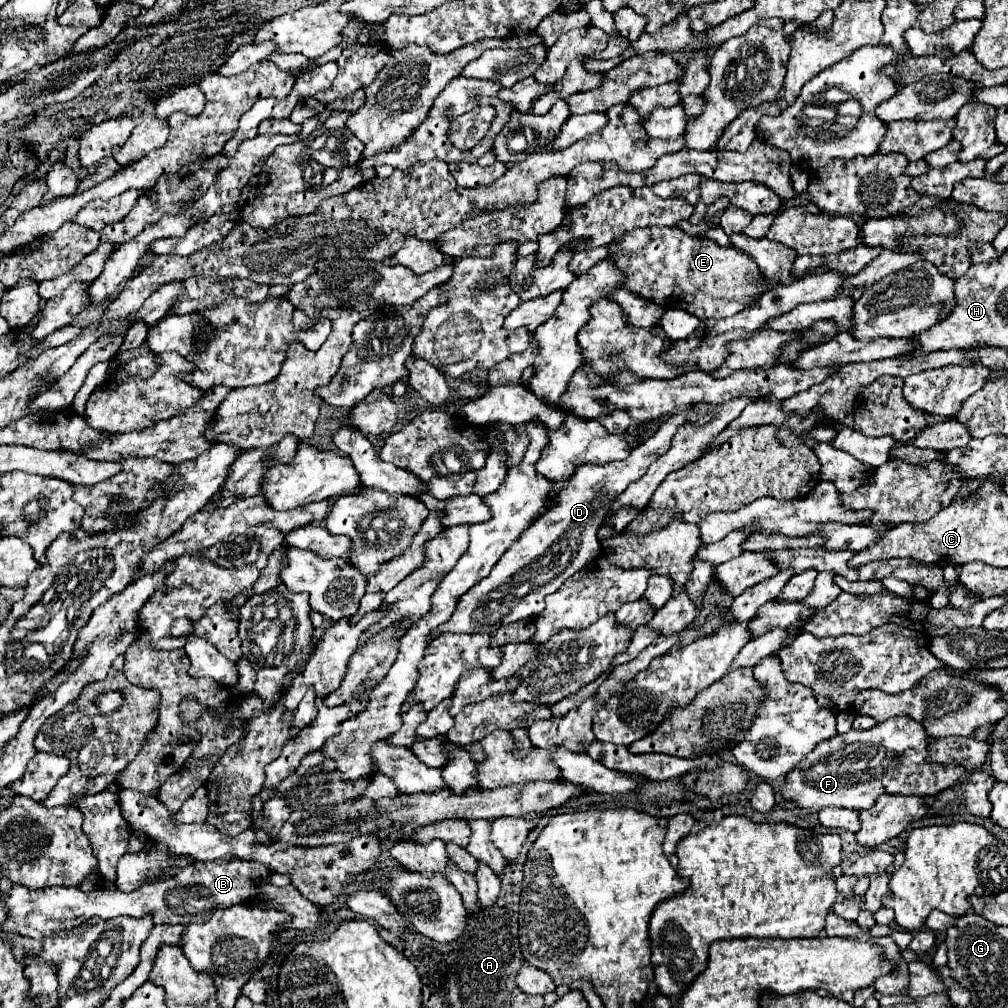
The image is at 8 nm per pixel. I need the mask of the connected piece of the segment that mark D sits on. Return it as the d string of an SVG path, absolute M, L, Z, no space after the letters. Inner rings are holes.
M689 408L685 412L672 414L661 423L658 429L633 450L633 457L608 465L588 465L580 467L572 479L564 481L564 491L556 499L556 507L550 507L540 519L536 519L522 535L508 547L502 559L496 563L492 573L468 589L456 605L452 617L432 631L430 639L436 639L440 633L458 631L458 633L494 633L504 625L510 625L518 619L536 617L544 611L544 597L558 591L560 585L588 565L600 549L598 529L602 527L604 515L608 513L608 503L616 499L630 483L638 481L648 467L664 455L670 448L677 429L684 423L706 425L710 417Z

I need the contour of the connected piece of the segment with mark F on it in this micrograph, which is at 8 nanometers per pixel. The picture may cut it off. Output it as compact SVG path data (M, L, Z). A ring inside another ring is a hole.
M908 717L900 719L888 719L884 723L878 723L876 727L868 731L856 731L850 729L844 735L834 735L832 739L826 739L824 743L818 743L818 747L806 755L786 777L784 785L780 787L780 795L794 803L796 807L822 811L826 807L844 807L844 809L868 809L876 801L878 795L936 795L948 787L952 787L960 777L966 773L962 767L952 765L938 765L928 763L924 755L928 753L928 733L920 723Z

